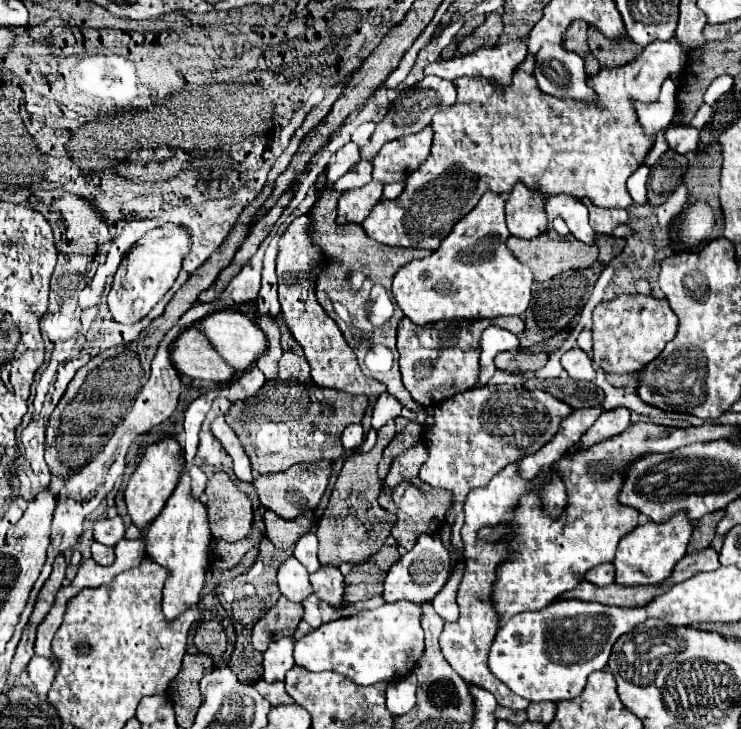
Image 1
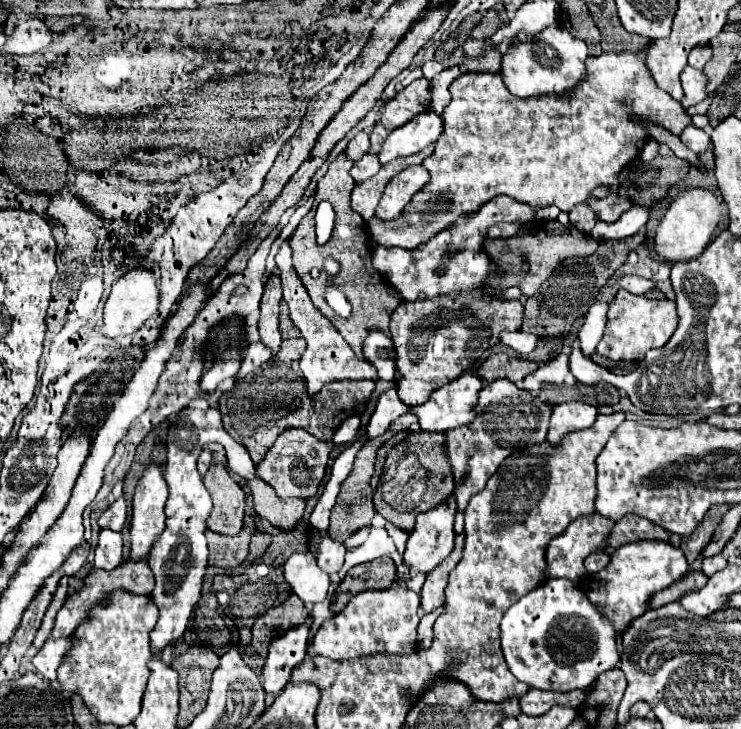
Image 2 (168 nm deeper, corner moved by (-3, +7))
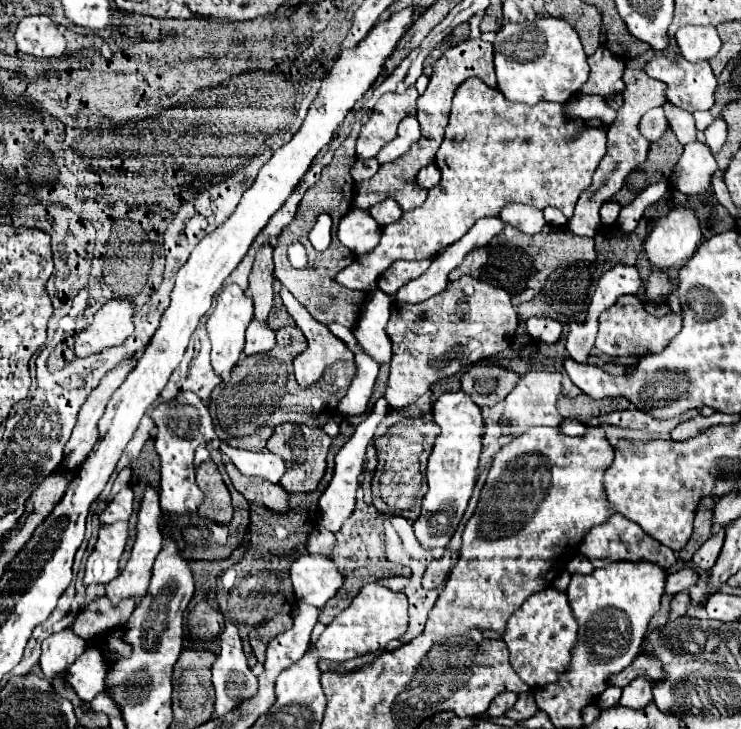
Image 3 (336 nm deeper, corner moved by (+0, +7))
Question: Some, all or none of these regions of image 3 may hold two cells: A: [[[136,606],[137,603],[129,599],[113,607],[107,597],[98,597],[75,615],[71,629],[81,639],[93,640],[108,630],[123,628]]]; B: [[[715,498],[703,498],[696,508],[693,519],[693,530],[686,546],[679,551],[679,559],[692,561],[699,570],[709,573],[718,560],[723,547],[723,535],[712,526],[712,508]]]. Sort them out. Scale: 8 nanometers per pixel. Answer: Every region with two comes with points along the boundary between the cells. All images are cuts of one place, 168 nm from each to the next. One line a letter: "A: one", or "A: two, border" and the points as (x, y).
A: one
B: two, border (715, 530), (693, 553), (691, 559)

